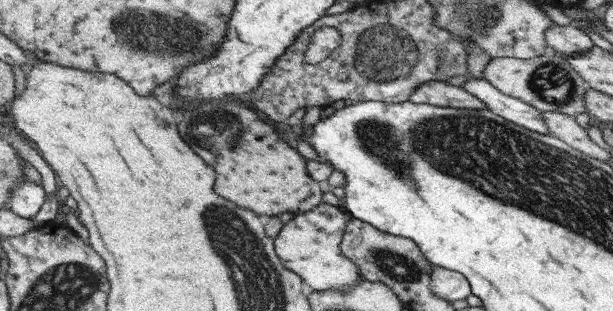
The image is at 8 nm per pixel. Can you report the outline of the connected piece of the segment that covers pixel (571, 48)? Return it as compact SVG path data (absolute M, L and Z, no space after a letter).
M553 25L545 34L547 49L563 58L574 57L588 51L591 40L580 29L573 25Z

